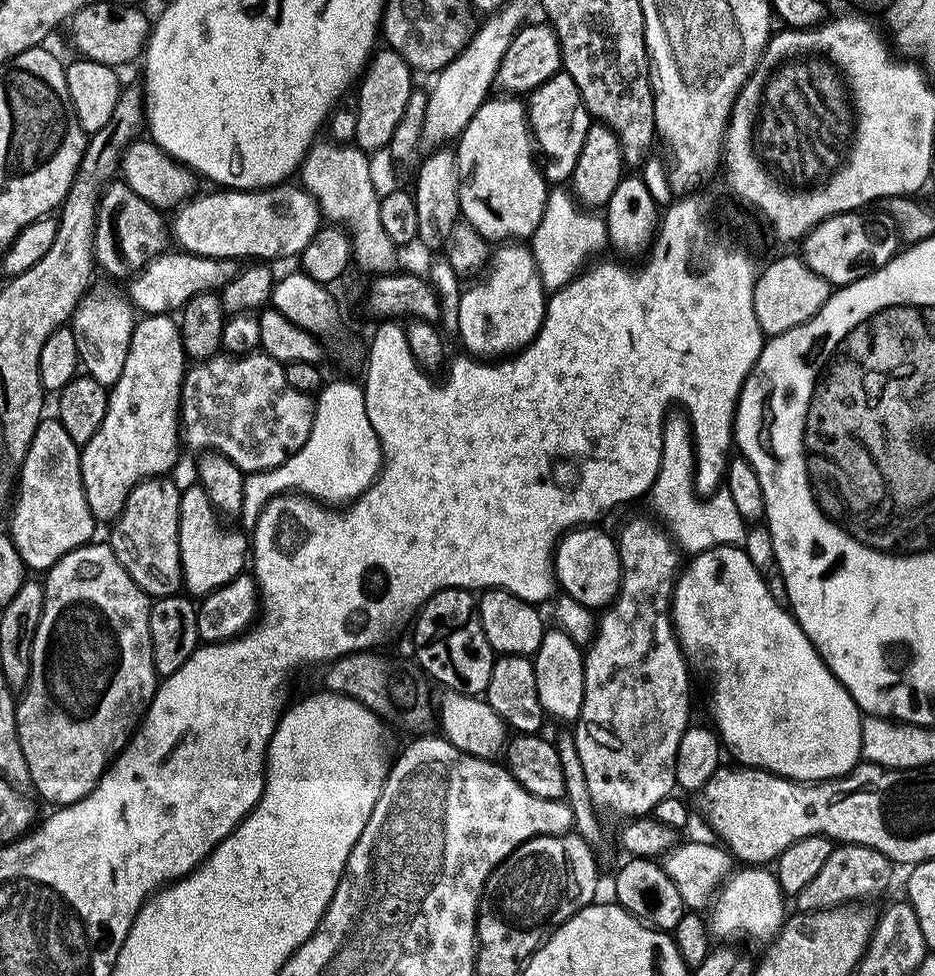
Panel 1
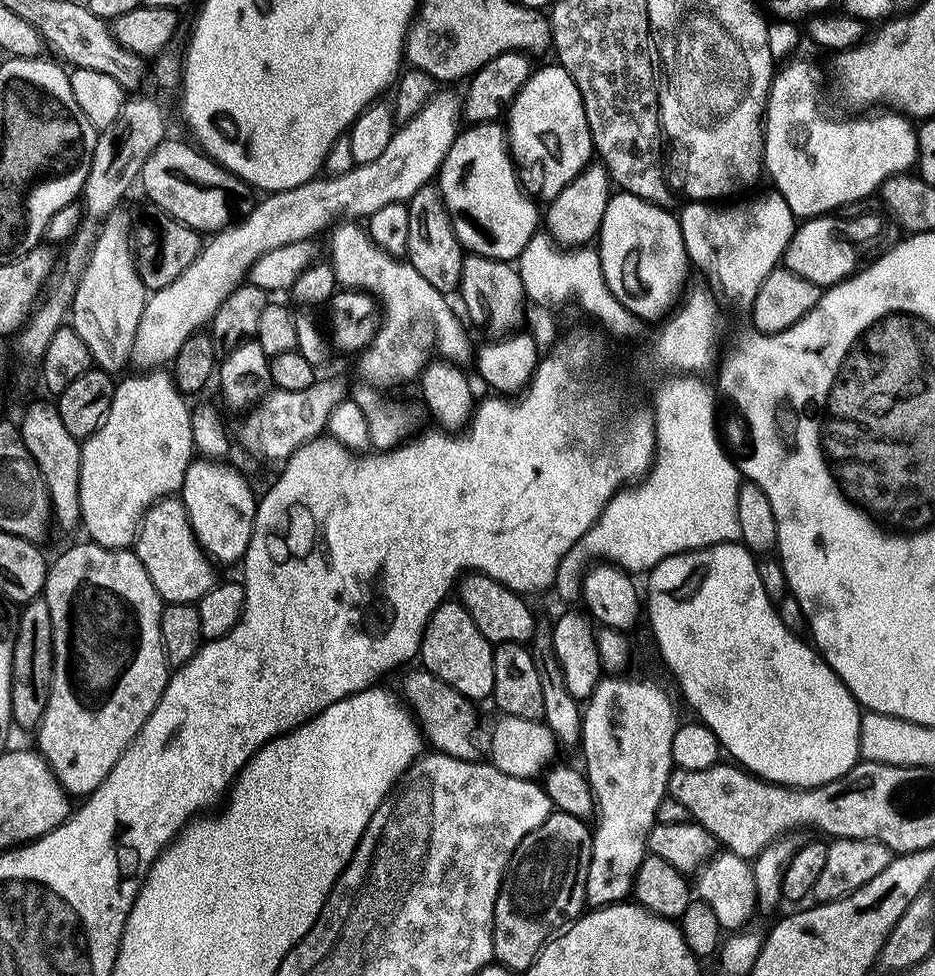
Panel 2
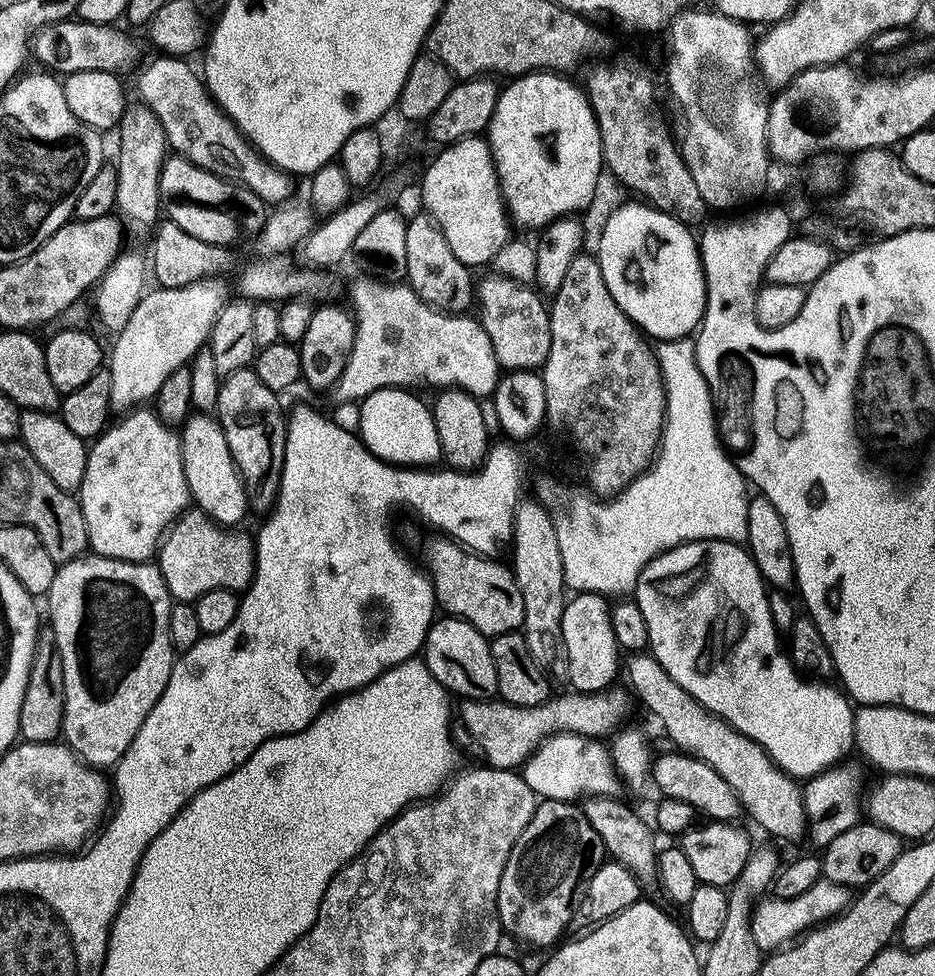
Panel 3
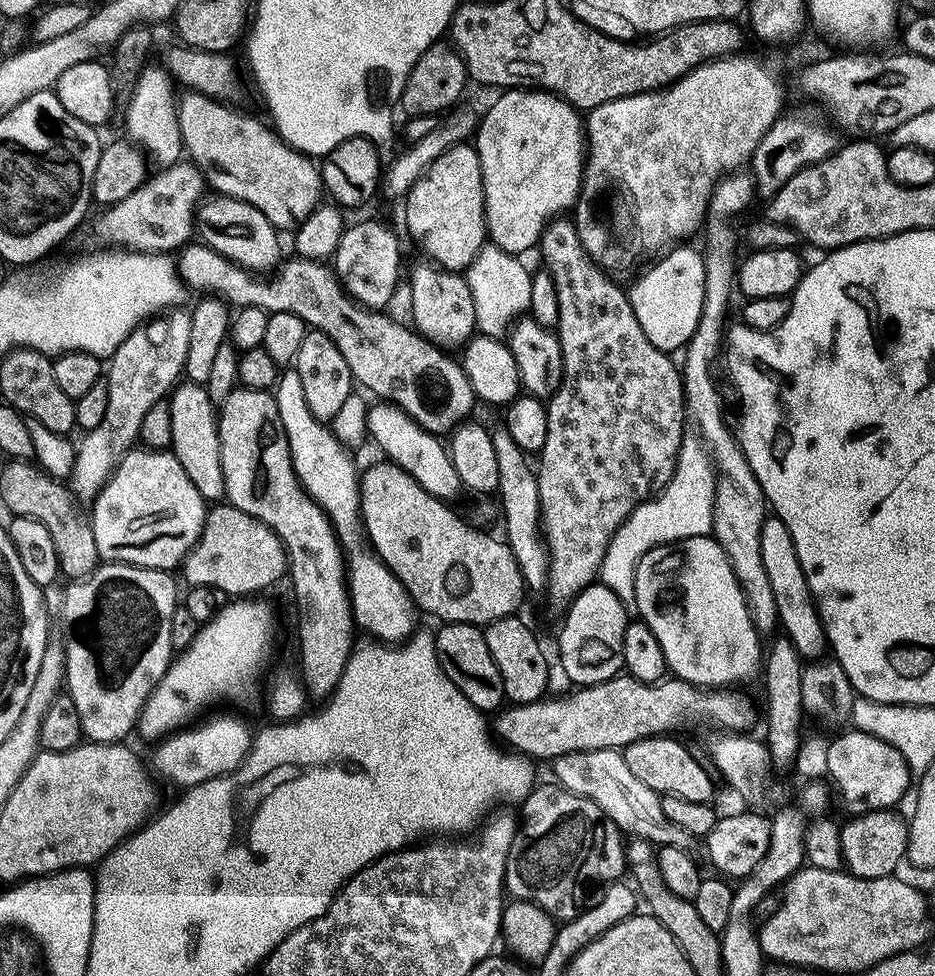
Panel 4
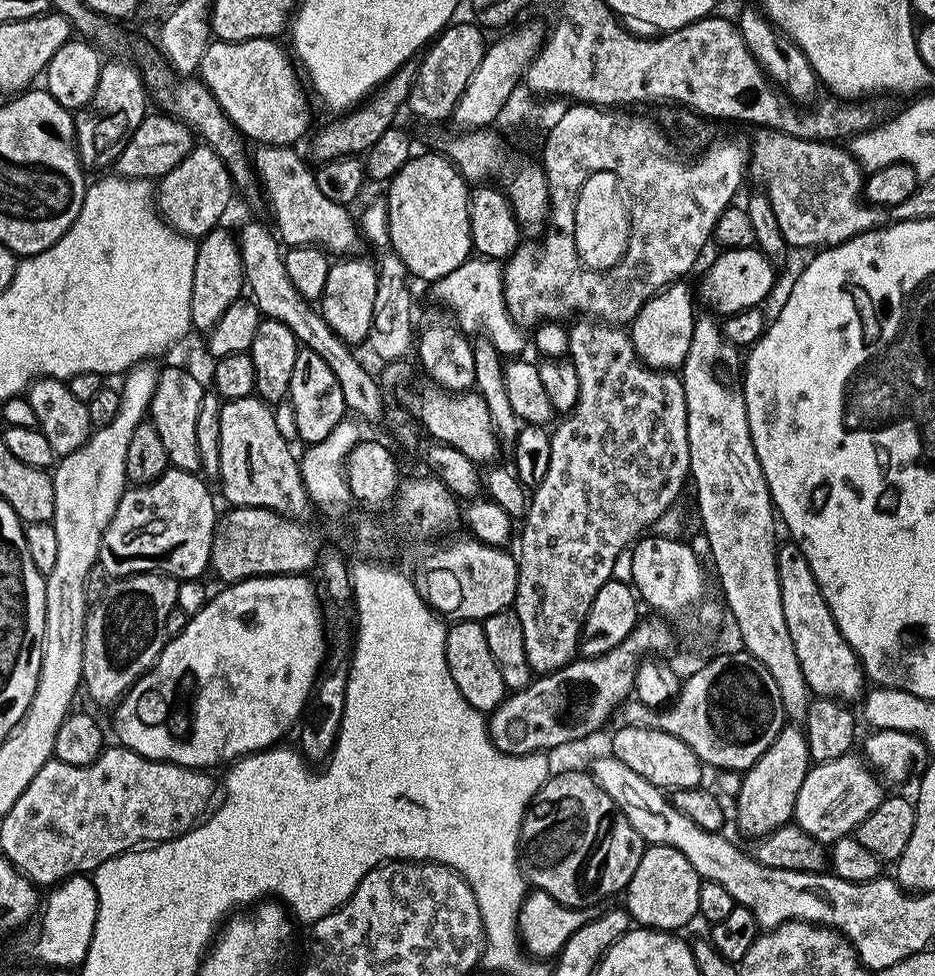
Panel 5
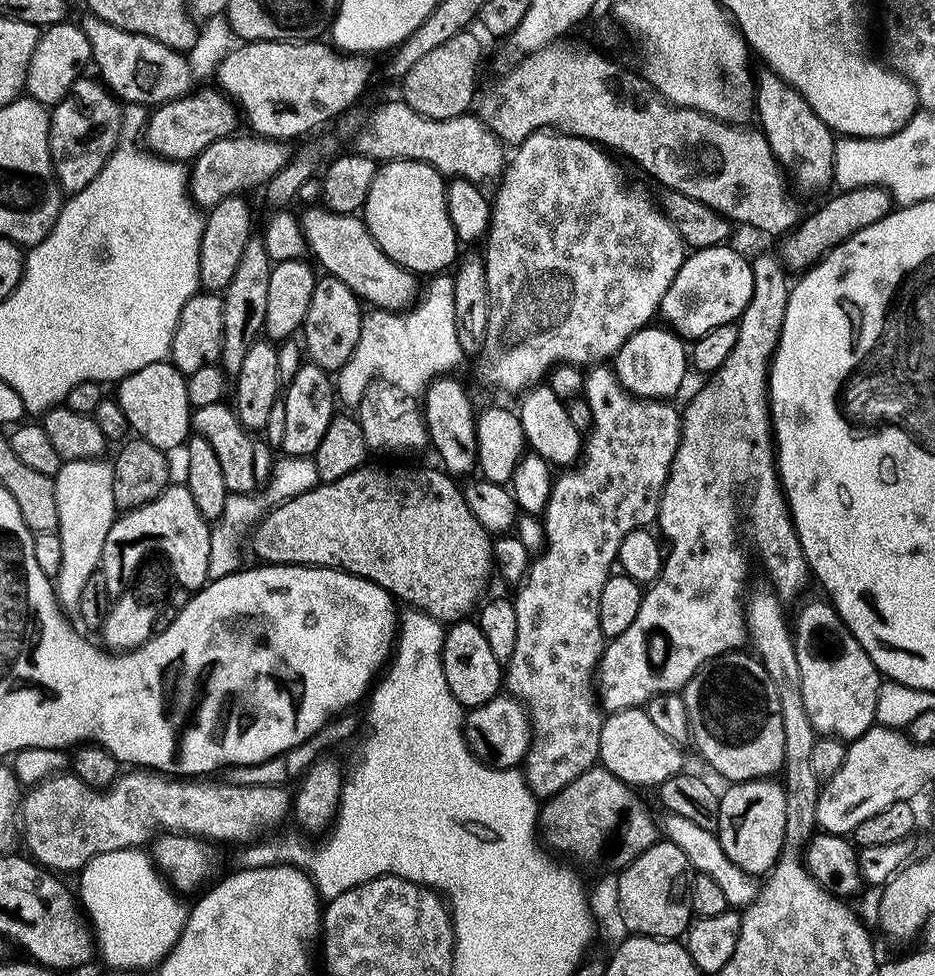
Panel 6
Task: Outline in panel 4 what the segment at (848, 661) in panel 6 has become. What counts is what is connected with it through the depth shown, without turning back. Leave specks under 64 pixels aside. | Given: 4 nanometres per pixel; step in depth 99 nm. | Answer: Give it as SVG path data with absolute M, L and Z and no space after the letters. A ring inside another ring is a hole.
M775 514L769 515L762 526L760 541L762 566L766 566L766 578L770 578L770 590L774 590L776 619L782 625L783 633L792 639L801 657L823 657L829 647L828 638L824 634L824 623L820 621L816 604L812 600L812 591L806 582L802 562L798 562L798 550L794 550L794 538L790 538L786 522L779 520Z

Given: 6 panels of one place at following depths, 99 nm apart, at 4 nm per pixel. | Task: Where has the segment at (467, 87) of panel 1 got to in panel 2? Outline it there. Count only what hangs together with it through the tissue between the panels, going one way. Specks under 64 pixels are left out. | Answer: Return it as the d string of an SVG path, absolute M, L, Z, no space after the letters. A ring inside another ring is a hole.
M437 91L436 95L428 101L425 106L410 122L399 125L392 133L390 142L386 145L377 159L365 164L357 164L346 174L331 178L313 178L307 180L302 186L294 186L285 192L273 192L263 197L264 201L245 218L241 224L225 226L211 237L212 240L203 245L200 255L170 286L162 286L147 297L145 308L142 310L141 320L138 322L137 333L134 334L133 346L131 350L131 363L140 370L156 370L161 366L167 365L182 350L182 342L190 338L196 332L201 331L211 321L212 316L218 310L222 302L226 300L230 293L245 283L248 275L248 268L262 254L270 250L278 250L278 246L290 246L290 242L302 242L312 240L316 235L327 229L343 212L352 218L367 218L374 214L374 210L382 210L382 206L391 204L403 204L422 186L433 183L437 179L442 162L450 150L450 146L456 141L458 127L456 123L461 123L462 113L460 110L461 97L452 92Z

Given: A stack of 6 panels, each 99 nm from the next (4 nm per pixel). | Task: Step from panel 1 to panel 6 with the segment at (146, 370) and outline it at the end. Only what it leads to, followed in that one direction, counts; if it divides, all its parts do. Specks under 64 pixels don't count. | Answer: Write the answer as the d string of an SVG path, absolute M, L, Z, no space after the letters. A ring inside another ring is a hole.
M169 483L158 498L146 502L146 506L129 508L123 514L117 515L116 520L110 526L110 534L106 534L106 546L102 546L102 558L98 571L104 576L105 591L109 597L115 598L123 594L130 581L140 571L146 558L157 548L166 561L170 569L170 576L177 585L180 585L188 591L189 594L195 594L208 583L207 570L209 569L210 540L212 533L210 531L209 521L205 520L198 508L194 504L190 490L183 483Z

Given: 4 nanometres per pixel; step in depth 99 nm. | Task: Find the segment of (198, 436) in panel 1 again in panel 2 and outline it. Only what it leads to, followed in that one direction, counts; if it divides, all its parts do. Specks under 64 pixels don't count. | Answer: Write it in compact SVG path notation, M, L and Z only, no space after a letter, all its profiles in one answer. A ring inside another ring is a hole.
M317 378L310 386L306 386L306 390L297 392L281 388L265 391L244 428L245 444L251 445L254 451L261 452L268 460L287 460L294 454L294 450L316 439L327 429L328 418L334 406L340 404L345 392L346 386L344 390L342 381L324 378Z

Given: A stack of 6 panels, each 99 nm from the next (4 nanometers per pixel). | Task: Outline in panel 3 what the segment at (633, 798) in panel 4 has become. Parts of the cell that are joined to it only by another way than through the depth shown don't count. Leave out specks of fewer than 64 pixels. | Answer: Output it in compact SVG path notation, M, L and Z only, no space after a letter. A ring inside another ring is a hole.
M559 732L556 736L549 736L529 754L527 762L522 765L526 786L530 786L537 797L545 800L574 802L590 796L615 797L619 788L622 788L622 781L616 775L609 749L600 744L603 743L599 739L579 736L577 732Z

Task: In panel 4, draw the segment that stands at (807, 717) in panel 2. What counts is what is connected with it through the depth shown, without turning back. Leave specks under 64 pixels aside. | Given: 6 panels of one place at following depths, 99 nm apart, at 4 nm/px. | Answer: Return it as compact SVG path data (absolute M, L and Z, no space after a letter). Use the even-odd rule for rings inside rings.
M711 535L691 536L674 544L660 544L650 549L636 567L634 608L640 611L637 612L639 619L654 630L654 638L658 638L658 646L662 646L662 654L668 663L668 672L675 679L711 690L743 685L740 684L743 680L761 671L761 637L752 623L734 570L722 546Z

